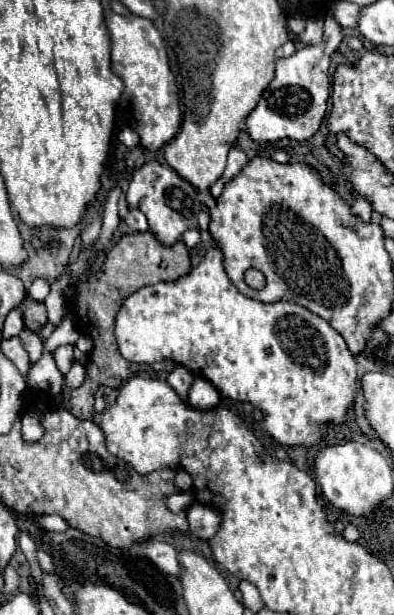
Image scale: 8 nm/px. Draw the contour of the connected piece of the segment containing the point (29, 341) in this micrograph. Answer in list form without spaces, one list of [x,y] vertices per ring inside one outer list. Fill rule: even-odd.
[[[24,329],[18,337],[22,339],[22,343],[24,343],[26,351],[28,351],[28,357],[38,359],[38,355],[40,355],[40,337],[36,333],[32,333],[30,329]]]

